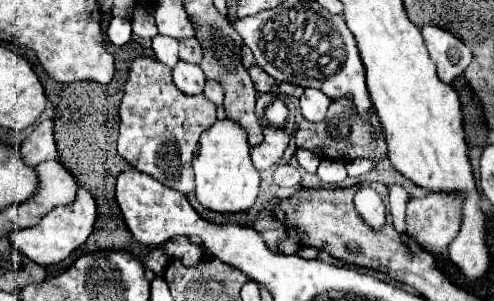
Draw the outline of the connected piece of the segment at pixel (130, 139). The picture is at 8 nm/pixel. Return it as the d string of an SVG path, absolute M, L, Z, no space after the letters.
M139 57L131 63L125 95L119 107L121 133L119 155L141 173L147 173L163 185L183 193L195 193L191 157L203 131L215 121L215 105L205 95L183 95L171 81L171 69L151 57Z

